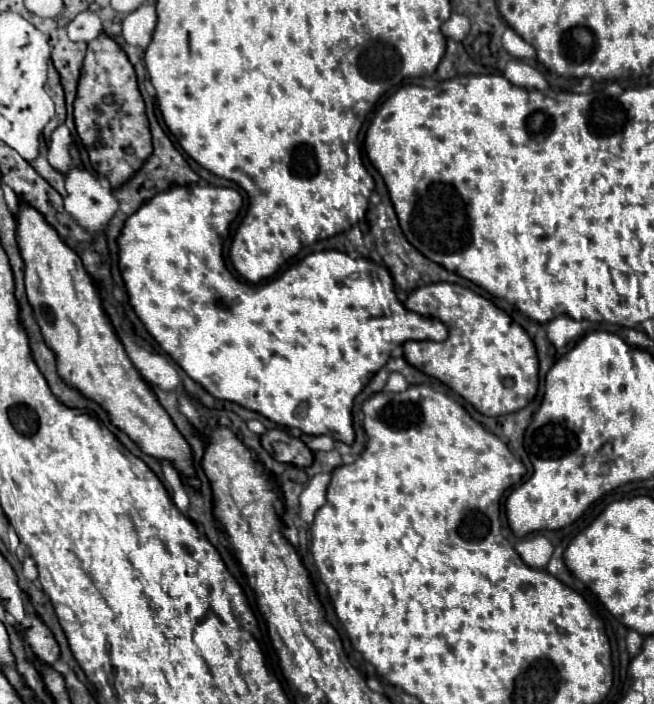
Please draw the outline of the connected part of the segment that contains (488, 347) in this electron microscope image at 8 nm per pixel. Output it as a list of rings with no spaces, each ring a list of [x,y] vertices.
[[[437,282],[413,292],[405,306],[417,314],[435,316],[449,328],[445,342],[405,342],[405,360],[411,366],[439,378],[485,416],[517,412],[535,398],[539,386],[535,344],[529,334],[491,300],[459,284]]]

